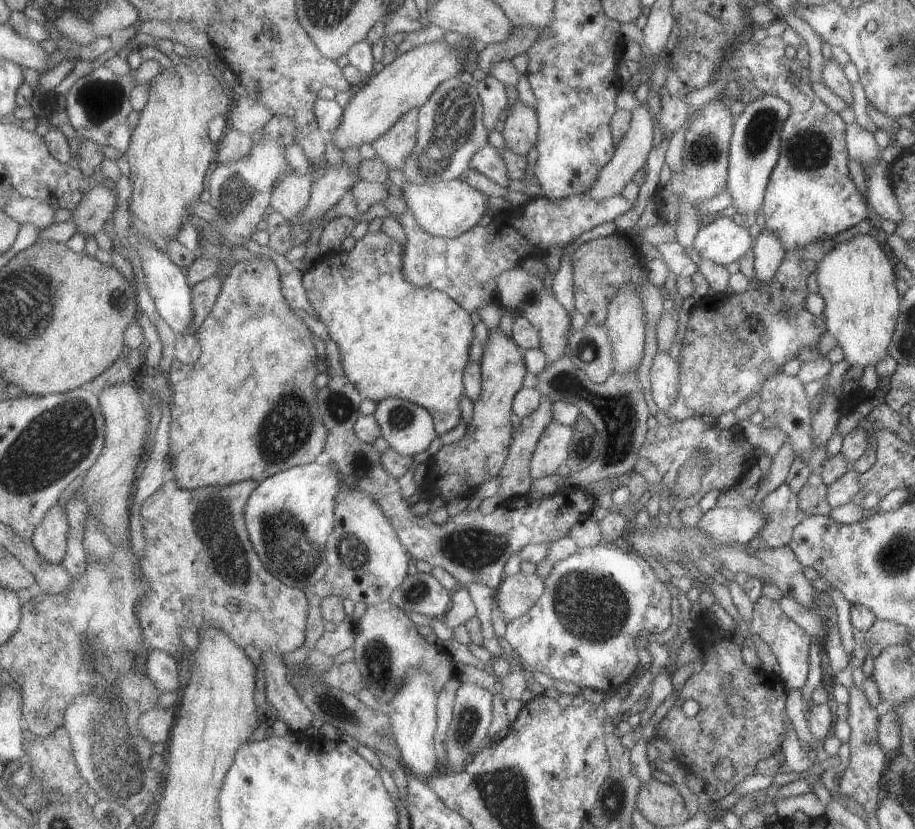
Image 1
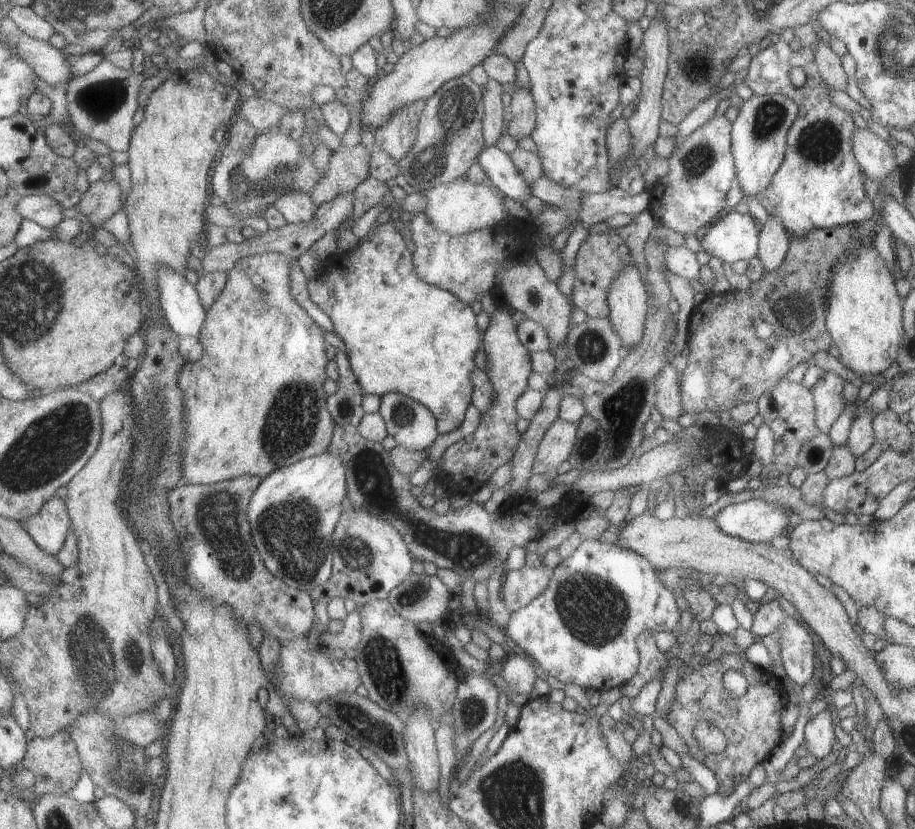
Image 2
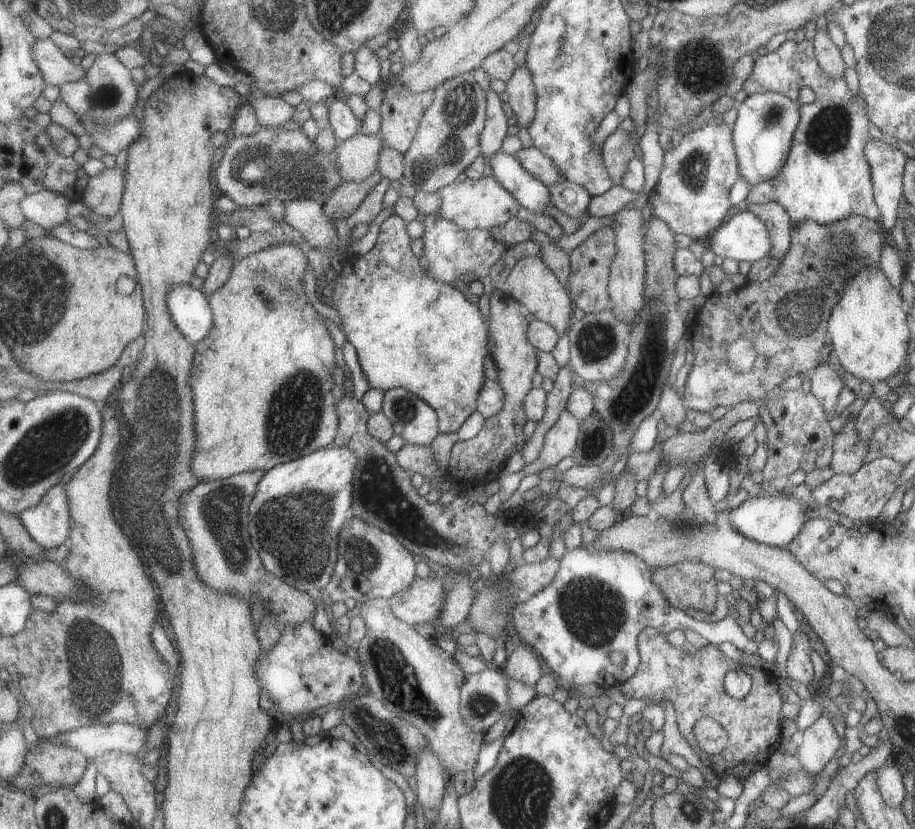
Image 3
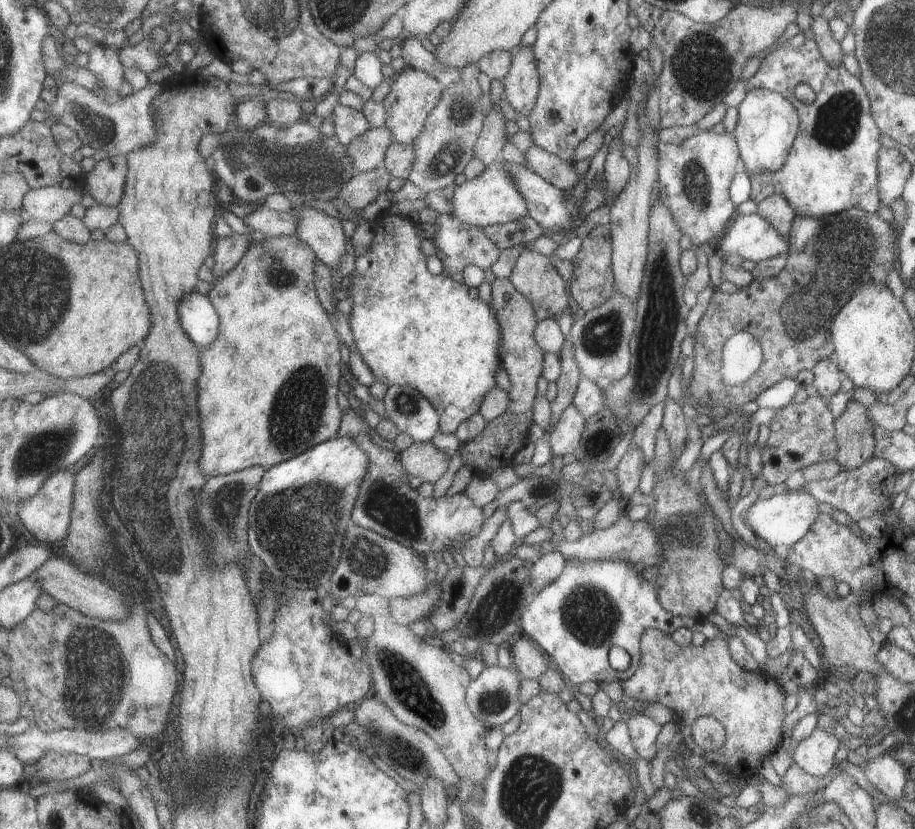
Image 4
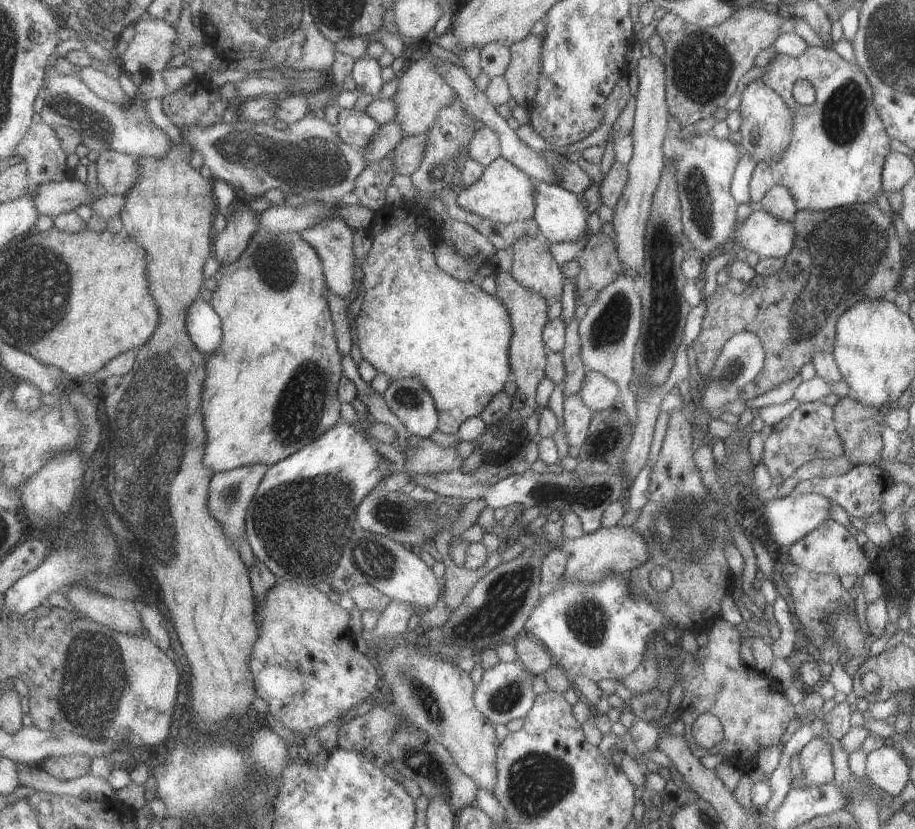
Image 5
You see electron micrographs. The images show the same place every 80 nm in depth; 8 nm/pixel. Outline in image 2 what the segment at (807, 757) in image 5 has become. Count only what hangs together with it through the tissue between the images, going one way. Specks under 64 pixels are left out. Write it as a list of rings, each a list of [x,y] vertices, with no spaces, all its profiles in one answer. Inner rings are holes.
[[[820,711],[807,719],[802,742],[807,755],[813,755],[816,762],[823,765],[830,760],[829,752],[834,741],[832,716],[829,711]]]

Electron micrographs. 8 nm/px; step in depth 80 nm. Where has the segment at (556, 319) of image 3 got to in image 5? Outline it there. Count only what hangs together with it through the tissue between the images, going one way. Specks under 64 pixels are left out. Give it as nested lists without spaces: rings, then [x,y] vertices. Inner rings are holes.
[[[538,231],[535,236],[523,236],[515,240],[508,250],[513,254],[511,264],[511,276],[515,282],[519,282],[523,288],[537,292],[543,300],[552,304],[558,297],[562,296],[563,274],[557,262],[551,256],[550,247],[545,246],[545,239]]]

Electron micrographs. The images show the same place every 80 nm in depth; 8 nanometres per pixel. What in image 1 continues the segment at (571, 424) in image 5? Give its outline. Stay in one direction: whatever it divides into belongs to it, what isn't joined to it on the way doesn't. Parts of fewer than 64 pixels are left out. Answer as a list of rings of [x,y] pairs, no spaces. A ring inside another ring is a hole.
[[[551,419],[545,426],[530,454],[529,474],[531,480],[554,474],[560,464],[567,460],[572,428]]]

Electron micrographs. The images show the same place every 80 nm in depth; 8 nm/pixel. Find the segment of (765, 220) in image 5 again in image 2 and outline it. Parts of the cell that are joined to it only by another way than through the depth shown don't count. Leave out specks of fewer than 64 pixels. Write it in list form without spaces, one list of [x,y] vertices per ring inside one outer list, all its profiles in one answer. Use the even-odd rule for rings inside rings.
[[[728,212],[698,234],[700,250],[730,265],[737,260],[747,261],[756,256],[758,232],[748,214]]]

